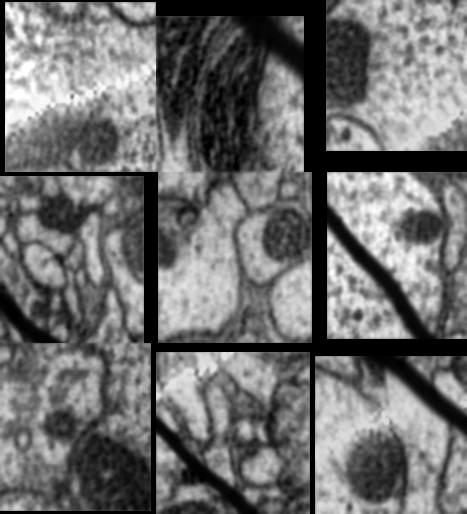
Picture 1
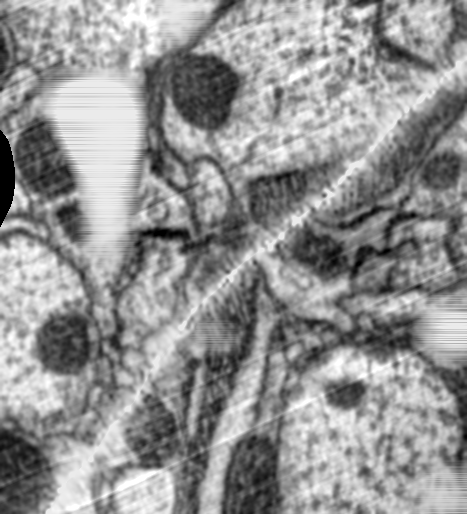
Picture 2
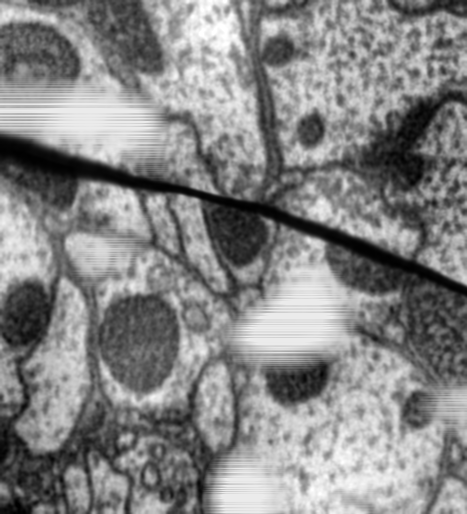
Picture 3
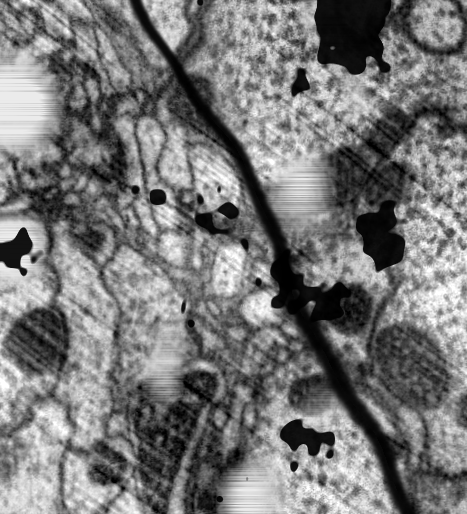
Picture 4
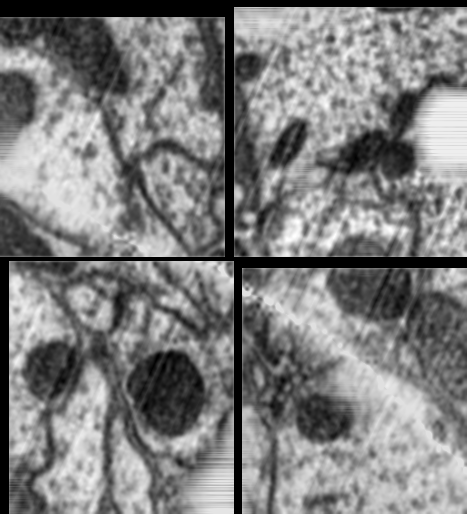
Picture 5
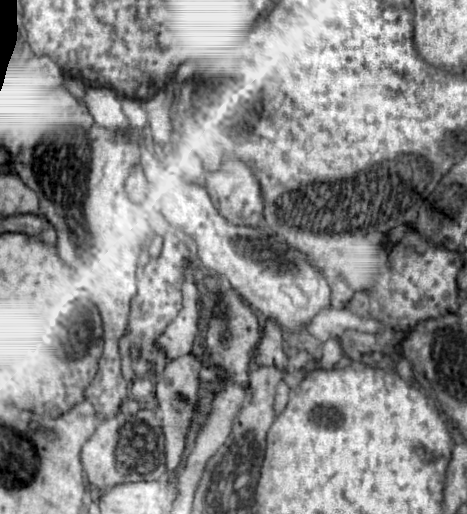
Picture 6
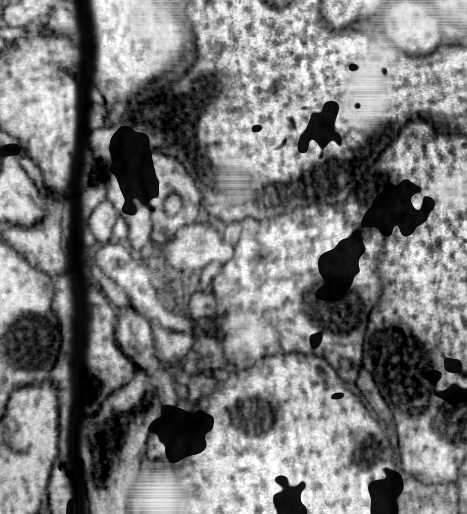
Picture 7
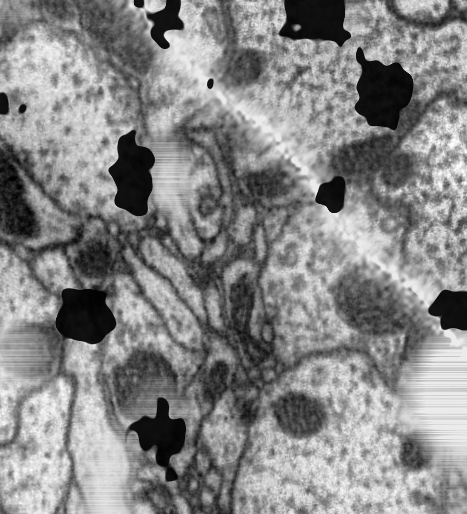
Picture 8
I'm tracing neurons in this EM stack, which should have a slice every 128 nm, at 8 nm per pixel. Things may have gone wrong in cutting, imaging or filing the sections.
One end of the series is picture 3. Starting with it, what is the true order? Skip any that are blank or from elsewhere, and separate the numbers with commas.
3, 5, 8, 7, 4, 1, 6, 2

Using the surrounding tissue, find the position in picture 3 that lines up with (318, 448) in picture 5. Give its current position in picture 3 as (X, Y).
(286, 403)

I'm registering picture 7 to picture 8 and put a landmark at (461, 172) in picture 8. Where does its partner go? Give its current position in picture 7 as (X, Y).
(442, 193)

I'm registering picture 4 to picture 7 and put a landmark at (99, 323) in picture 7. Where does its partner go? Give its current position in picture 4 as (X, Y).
(168, 308)

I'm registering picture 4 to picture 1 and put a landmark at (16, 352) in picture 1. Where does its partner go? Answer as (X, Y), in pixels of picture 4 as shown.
(306, 233)

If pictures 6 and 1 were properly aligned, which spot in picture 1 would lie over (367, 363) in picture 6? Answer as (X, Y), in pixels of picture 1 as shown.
(10, 489)

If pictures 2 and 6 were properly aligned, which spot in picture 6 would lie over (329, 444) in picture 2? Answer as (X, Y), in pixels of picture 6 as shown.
(313, 467)

